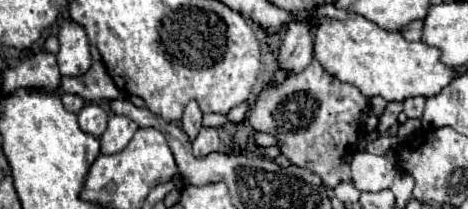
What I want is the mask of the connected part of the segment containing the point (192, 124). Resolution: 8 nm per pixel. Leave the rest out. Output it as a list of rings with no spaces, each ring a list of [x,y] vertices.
[[[190,101],[184,109],[184,115],[182,115],[182,129],[188,133],[190,139],[194,139],[198,135],[198,131],[202,129],[202,123],[200,123],[200,107],[196,101]]]

